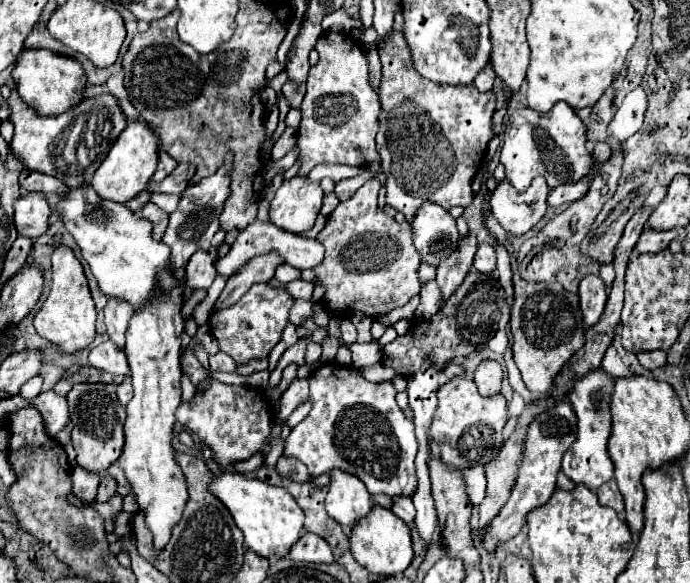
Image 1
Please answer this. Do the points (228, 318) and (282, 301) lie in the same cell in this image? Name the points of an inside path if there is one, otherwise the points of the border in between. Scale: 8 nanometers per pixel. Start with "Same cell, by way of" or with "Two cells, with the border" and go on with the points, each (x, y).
Same cell, by way of (257, 313)

